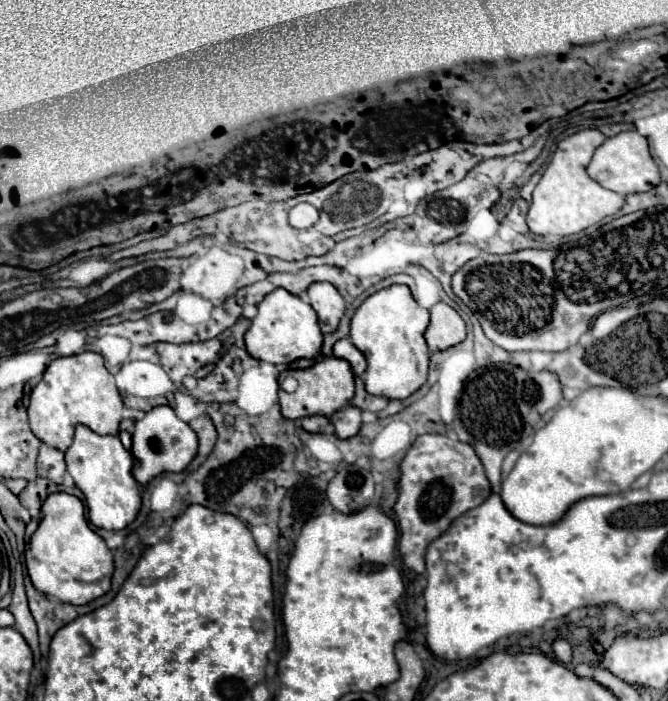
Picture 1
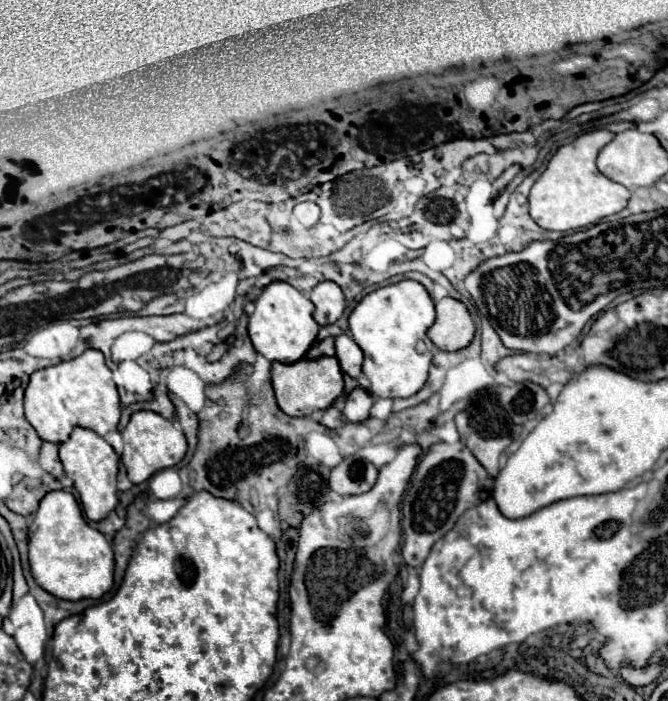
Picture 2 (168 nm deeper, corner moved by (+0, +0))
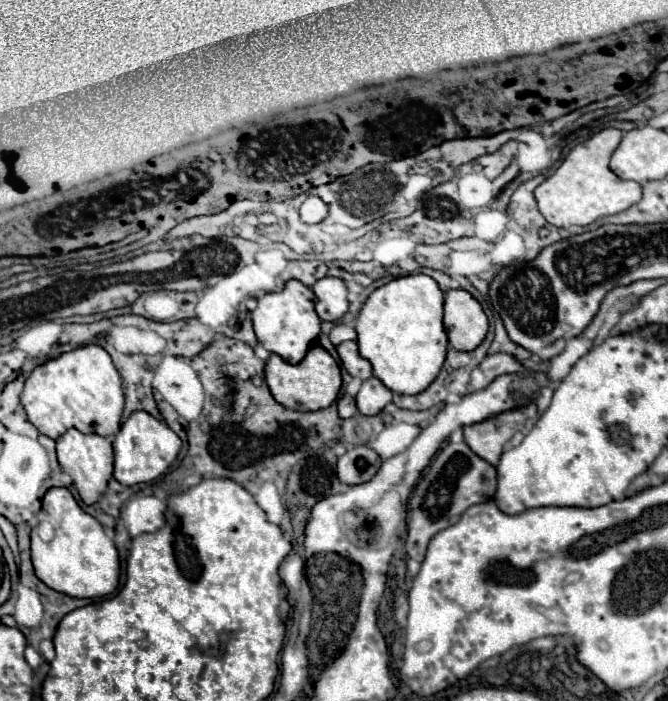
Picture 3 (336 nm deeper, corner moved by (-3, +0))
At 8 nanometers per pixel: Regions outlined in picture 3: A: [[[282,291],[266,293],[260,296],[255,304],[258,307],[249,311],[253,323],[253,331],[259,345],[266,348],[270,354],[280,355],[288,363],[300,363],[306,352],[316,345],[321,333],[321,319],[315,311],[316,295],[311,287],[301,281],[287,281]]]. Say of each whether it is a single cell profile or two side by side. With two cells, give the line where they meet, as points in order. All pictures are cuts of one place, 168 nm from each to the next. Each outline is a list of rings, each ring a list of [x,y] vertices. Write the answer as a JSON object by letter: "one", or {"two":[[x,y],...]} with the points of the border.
{"A":"one"}

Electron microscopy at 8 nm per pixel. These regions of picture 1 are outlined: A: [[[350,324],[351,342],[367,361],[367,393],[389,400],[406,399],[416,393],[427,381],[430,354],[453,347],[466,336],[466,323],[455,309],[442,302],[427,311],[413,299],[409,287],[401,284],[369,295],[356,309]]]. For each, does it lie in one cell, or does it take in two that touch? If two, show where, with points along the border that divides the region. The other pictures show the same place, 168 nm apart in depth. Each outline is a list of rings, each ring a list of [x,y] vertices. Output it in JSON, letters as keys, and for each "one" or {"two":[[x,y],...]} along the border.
{"A":{"two":[[430,311],[429,322],[423,332],[424,341],[430,353]]}}

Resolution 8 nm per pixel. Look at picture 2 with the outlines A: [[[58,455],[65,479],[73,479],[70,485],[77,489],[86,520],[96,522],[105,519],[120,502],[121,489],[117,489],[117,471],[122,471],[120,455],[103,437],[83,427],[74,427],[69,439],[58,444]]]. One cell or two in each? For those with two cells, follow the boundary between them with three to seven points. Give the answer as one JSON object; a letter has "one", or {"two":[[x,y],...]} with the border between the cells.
{"A":"one"}

